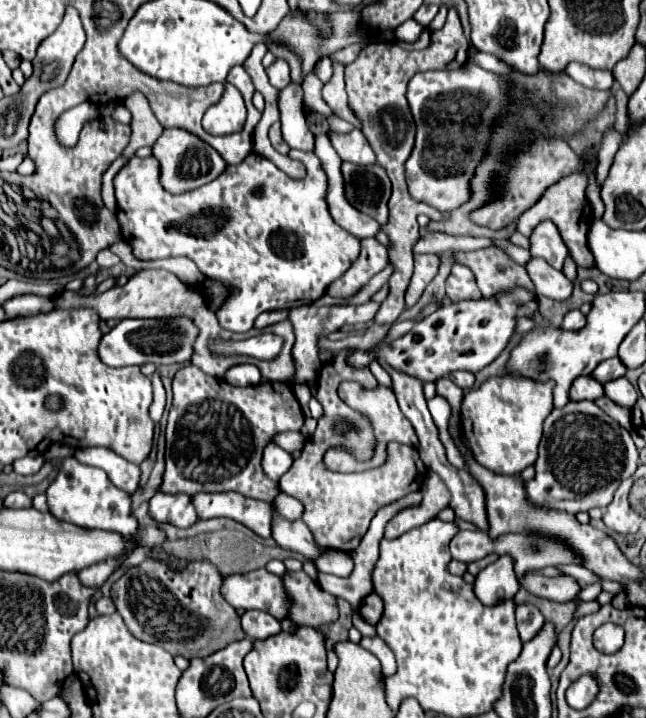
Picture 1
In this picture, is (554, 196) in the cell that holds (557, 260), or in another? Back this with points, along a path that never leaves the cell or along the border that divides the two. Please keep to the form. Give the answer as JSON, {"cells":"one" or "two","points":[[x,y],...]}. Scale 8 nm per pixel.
{"cells":"two","points":[[529,237],[540,222],[553,222],[569,253]]}

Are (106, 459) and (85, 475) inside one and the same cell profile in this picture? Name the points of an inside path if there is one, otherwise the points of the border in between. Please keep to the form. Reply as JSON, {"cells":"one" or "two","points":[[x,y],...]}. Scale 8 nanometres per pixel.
{"cells":"two","points":[[73,455],[81,463],[101,468],[108,475],[114,486],[121,488],[124,492],[129,492],[131,495]]}

